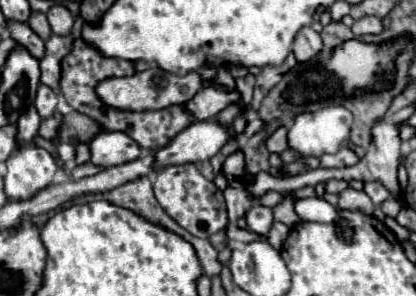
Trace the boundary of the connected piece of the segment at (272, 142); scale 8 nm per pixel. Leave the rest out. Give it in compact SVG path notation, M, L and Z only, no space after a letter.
M285 127L278 128L266 141L266 147L272 153L282 153L288 149L287 129Z

